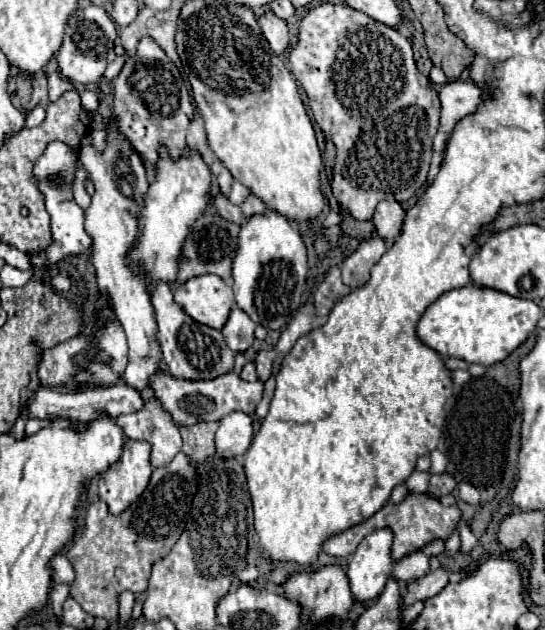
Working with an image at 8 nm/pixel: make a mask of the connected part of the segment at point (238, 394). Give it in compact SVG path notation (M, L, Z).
M158 371L150 377L148 387L154 391L154 399L162 405L166 413L170 413L172 421L178 427L196 425L202 421L220 421L224 415L230 415L234 411L254 415L254 409L262 399L262 391L264 391L262 381L248 383L240 379L240 375L234 371L208 381L188 381L188 379L172 377L168 371Z

